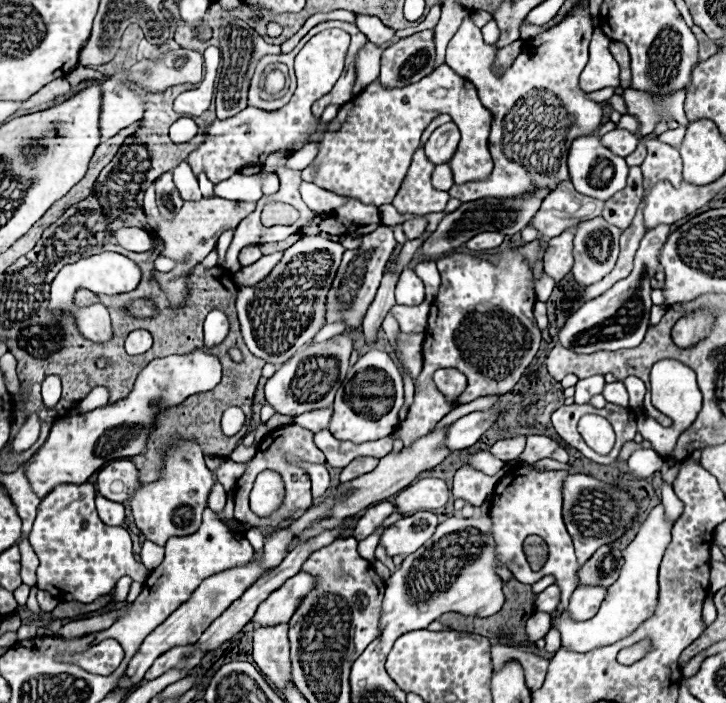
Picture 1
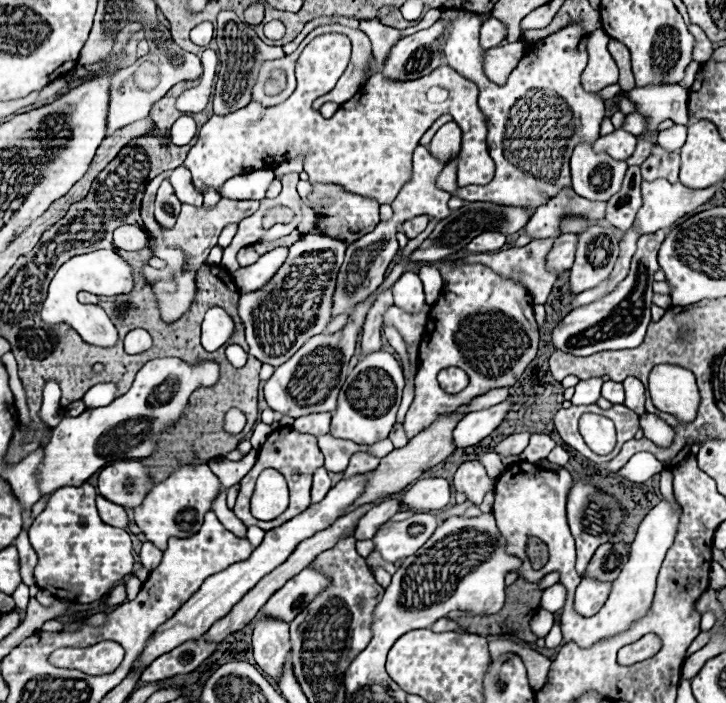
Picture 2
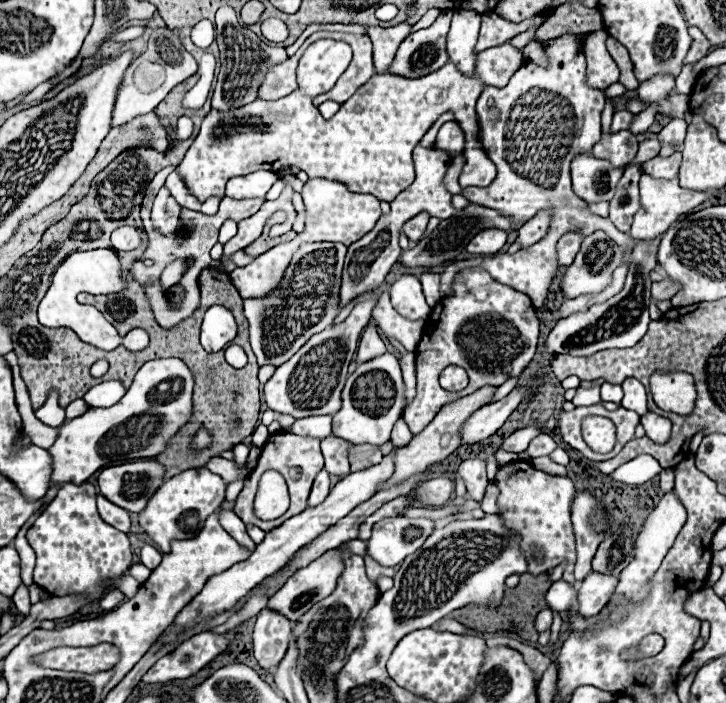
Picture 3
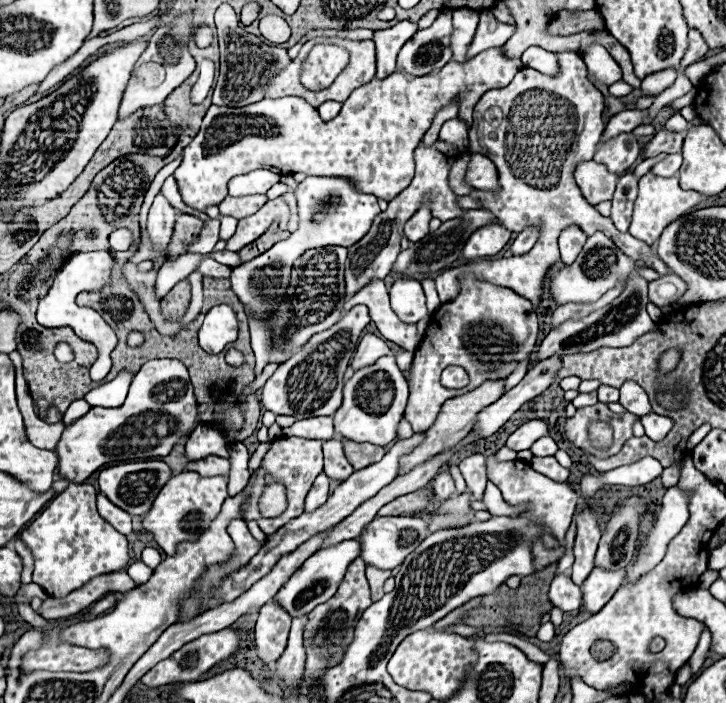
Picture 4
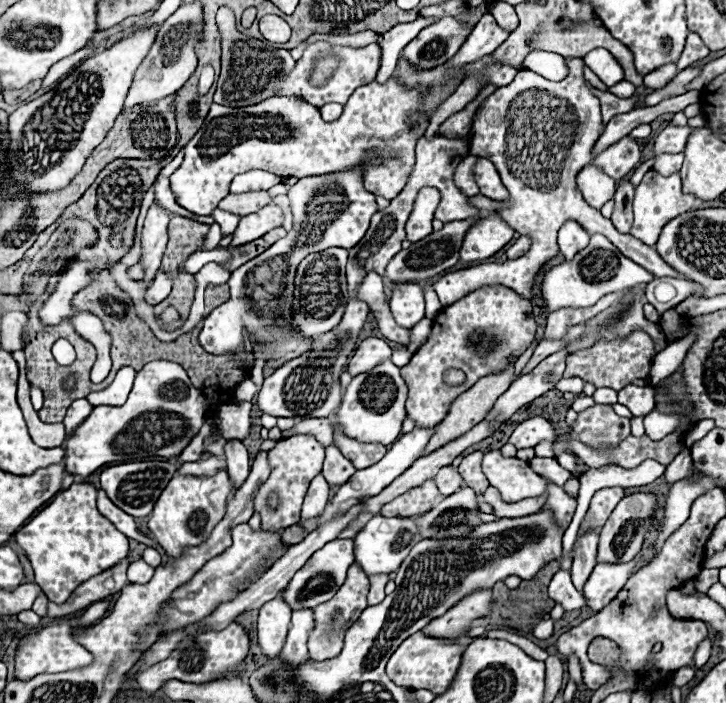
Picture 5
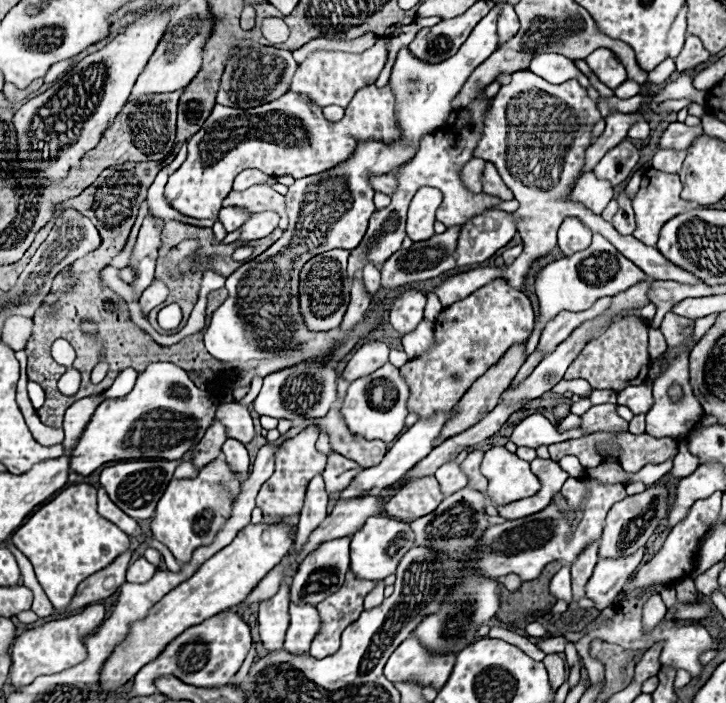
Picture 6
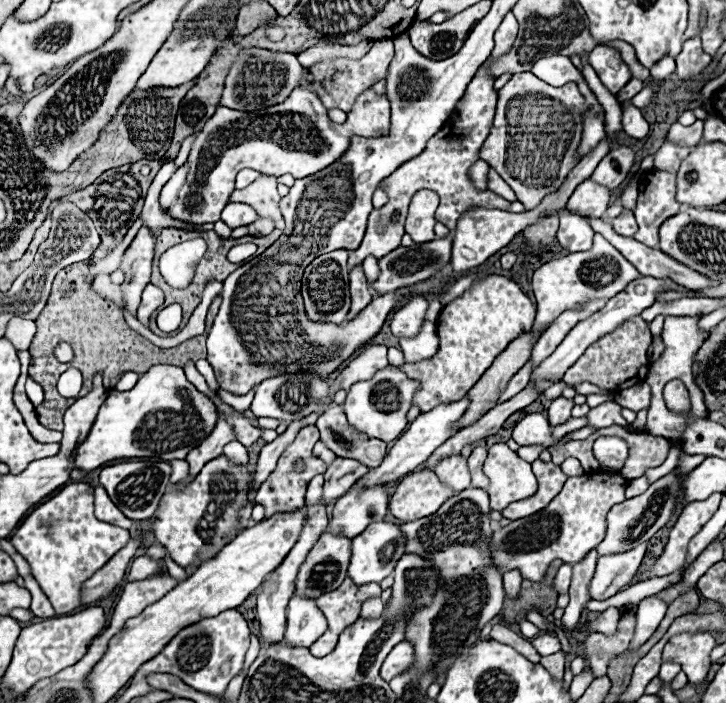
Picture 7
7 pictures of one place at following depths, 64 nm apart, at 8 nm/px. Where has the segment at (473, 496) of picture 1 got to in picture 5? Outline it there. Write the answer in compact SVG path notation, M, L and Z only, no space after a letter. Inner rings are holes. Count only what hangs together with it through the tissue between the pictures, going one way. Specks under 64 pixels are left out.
M472 452L472 454L464 456L462 464L458 466L458 472L466 480L466 486L476 490L476 494L484 494L484 490L488 488L488 480L482 474L480 464L482 464L482 452Z

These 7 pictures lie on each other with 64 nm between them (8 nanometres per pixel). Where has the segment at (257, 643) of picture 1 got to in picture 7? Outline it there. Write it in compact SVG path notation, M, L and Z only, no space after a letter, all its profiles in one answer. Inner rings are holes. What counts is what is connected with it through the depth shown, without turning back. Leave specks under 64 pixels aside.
M318 474L312 478L312 482L308 484L308 492L306 492L306 504L308 508L312 508L312 516L308 516L306 524L304 524L304 532L300 534L300 540L296 542L296 546L292 548L292 552L288 552L288 556L284 558L284 562L264 580L264 584L260 586L260 594L258 594L258 622L262 628L262 640L266 644L276 644L280 640L284 640L284 624L286 624L286 606L288 600L294 596L296 590L296 576L300 566L304 564L308 552L312 550L312 546L316 544L316 540L320 538L320 534L324 532L324 528L328 526L328 518L326 518L326 510L320 508L320 492L322 492L322 484L324 484L324 476Z

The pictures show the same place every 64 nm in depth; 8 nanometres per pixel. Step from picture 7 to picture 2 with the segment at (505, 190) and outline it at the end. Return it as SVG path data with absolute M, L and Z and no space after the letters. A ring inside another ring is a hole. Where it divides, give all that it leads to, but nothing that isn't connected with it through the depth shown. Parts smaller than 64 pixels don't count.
M322 34L300 54L296 62L300 82L288 100L274 108L250 102L236 112L210 116L200 128L198 142L190 148L188 158L184 160L184 166L192 174L192 184L200 192L202 188L214 188L220 192L224 180L238 176L240 172L270 168L266 162L274 156L278 156L278 164L304 156L304 172L310 176L312 184L340 184L348 192L372 196L380 204L390 204L400 188L412 178L412 152L418 146L418 140L442 114L452 114L454 122L462 128L458 186L484 186L494 178L494 160L488 156L484 144L484 114L476 104L478 86L472 80L466 80L446 64L428 76L406 82L384 78L378 72L372 74L368 82L364 82L362 88L326 120L312 108L312 102L320 92L334 88L336 80L346 70L348 60L350 40L342 34ZM512 42L504 44L500 48L490 48L484 54L484 74L488 76L490 82L504 86L508 74L516 68L520 58L524 56L524 44L522 42Z

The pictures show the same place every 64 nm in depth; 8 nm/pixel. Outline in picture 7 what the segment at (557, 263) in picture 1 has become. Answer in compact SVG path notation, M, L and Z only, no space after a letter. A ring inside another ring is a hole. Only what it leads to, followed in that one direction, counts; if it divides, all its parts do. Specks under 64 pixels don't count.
M566 210L560 214L558 242L562 248L568 248L568 252L588 250L592 248L592 236L594 236L594 230L586 218L570 214Z

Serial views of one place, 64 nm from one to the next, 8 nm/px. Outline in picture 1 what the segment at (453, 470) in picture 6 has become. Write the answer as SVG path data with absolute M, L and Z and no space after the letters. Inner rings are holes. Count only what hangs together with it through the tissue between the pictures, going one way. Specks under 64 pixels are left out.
M422 478L396 496L396 510L412 514L418 510L436 510L448 502L448 486L440 478Z

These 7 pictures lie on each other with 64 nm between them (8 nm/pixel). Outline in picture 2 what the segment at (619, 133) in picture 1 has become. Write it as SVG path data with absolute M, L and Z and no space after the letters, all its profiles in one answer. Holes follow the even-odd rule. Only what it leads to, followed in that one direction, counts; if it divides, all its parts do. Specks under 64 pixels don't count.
M614 130L594 142L594 152L606 152L614 160L628 160L636 150L638 138L626 130Z

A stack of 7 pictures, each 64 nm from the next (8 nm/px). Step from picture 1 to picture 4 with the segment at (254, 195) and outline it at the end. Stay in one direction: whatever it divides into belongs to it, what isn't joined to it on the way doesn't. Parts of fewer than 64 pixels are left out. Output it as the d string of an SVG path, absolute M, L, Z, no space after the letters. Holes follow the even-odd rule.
M260 168L242 176L234 176L228 182L228 190L230 190L230 196L250 196L256 192L268 192L278 182L280 182L278 174Z

